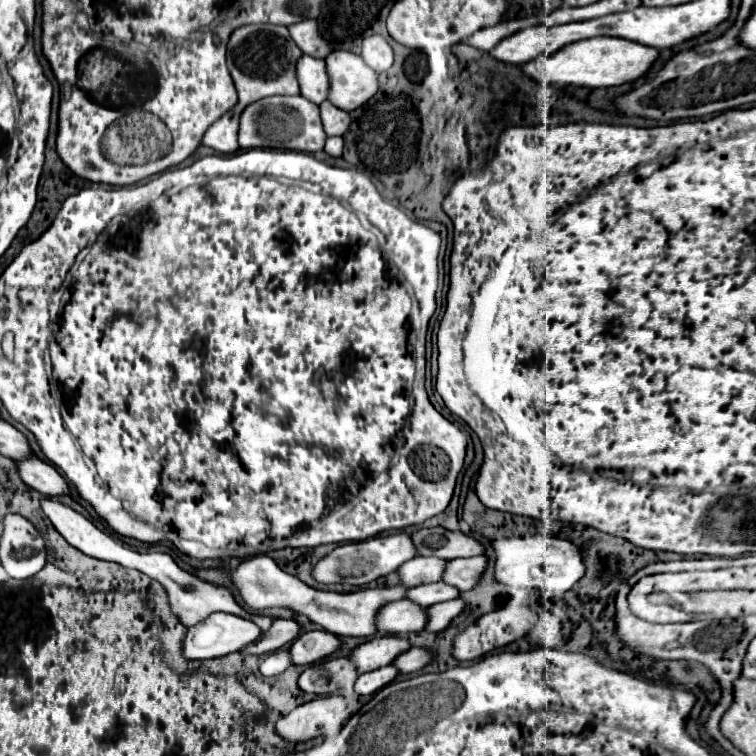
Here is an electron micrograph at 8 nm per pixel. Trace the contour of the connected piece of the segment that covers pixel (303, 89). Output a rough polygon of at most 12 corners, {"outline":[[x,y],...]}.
{"outline":[[324,60],[296,62],[300,94],[320,104],[328,96]]}

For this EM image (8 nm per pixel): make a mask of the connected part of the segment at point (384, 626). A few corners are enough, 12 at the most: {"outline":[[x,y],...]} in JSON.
{"outline":[[410,600],[384,604],[378,634],[410,634],[424,628],[424,608]]}

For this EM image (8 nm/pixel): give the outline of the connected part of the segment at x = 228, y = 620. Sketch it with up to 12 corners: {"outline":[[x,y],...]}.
{"outline":[[214,612],[188,626],[182,658],[238,652],[260,630],[240,616]]}

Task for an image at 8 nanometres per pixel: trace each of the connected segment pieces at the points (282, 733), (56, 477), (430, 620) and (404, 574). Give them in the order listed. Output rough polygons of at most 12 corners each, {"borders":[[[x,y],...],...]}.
{"borders":[[[342,696],[300,704],[274,724],[288,742],[336,736],[350,718]],[[38,456],[16,460],[22,482],[40,494],[68,494],[66,480]],[[458,598],[426,608],[424,630],[442,632],[462,612]],[[416,556],[396,572],[400,584],[438,582],[446,560]]]}

